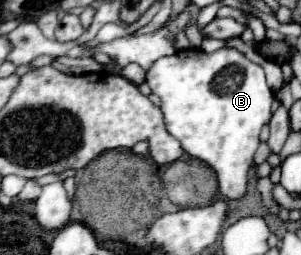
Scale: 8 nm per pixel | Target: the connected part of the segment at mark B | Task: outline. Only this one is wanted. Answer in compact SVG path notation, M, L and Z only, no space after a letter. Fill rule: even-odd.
M232 47L214 53L184 49L158 59L146 71L146 83L162 101L160 109L168 133L180 141L190 157L208 163L216 171L224 197L240 199L246 193L252 155L260 145L260 129L272 117L274 93L266 85L264 69Z

